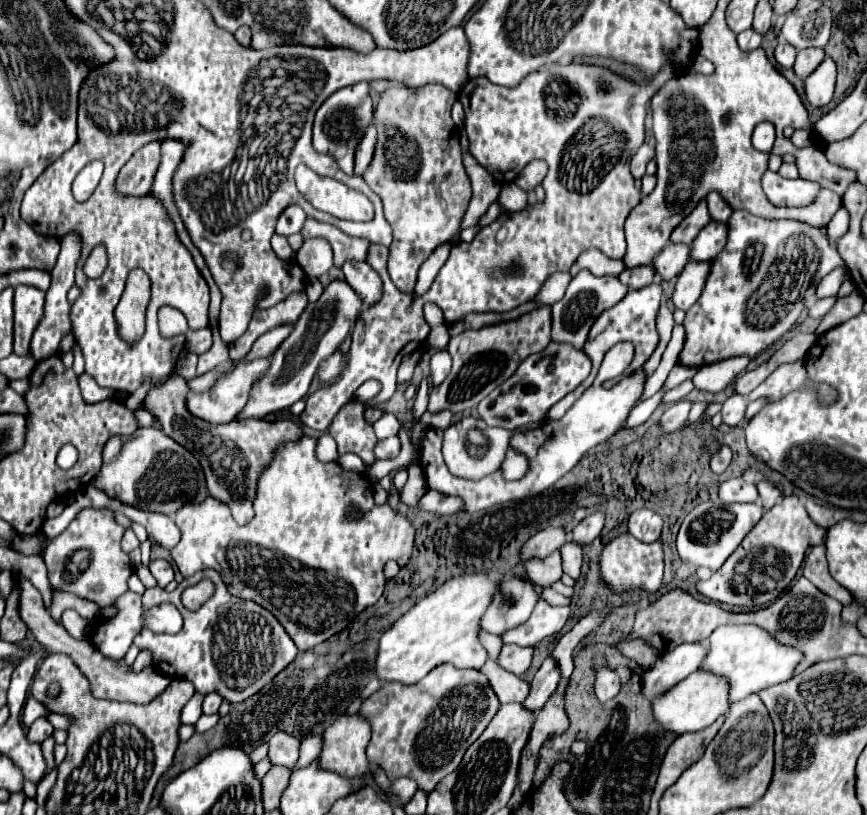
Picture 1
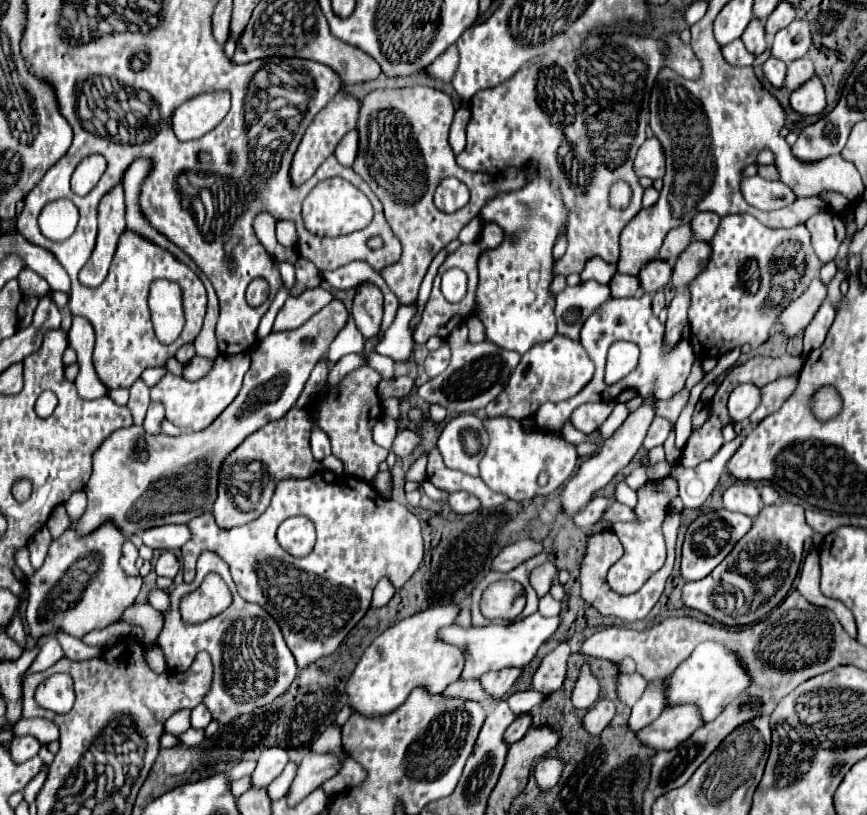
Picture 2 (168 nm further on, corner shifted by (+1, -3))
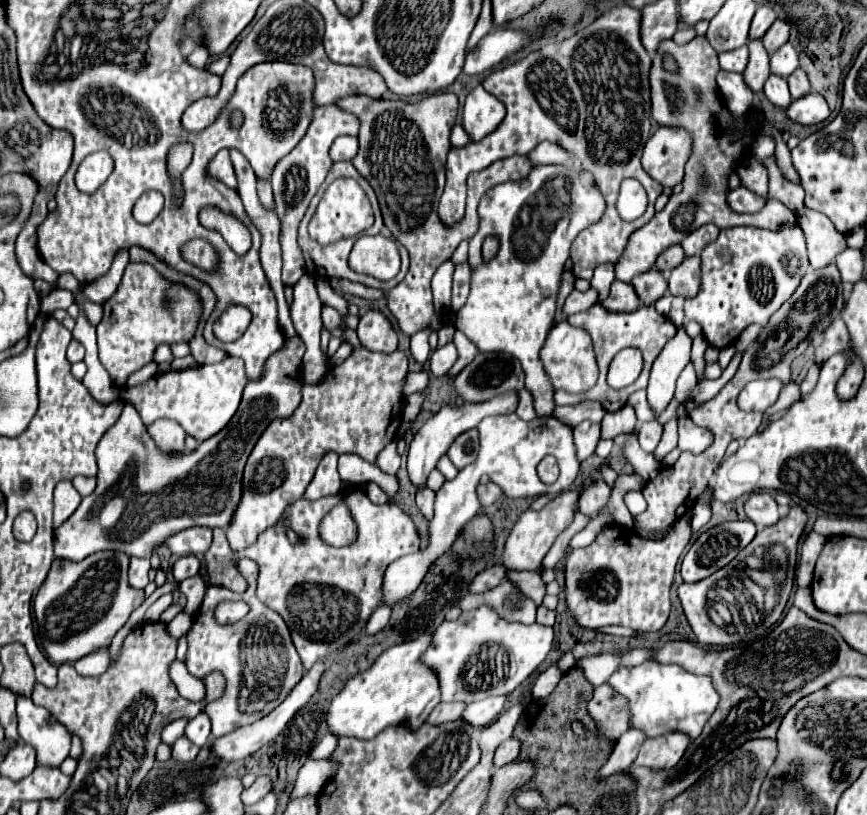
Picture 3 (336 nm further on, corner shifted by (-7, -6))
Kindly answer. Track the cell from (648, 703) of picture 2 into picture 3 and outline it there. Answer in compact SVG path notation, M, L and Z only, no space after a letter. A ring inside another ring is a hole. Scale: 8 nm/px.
M629 728L629 730L617 740L615 750L613 750L613 754L609 756L607 764L601 768L601 774L599 774L599 776L605 778L605 776L611 776L611 774L615 774L615 772L619 772L619 770L627 770L627 768L635 762L637 752L639 752L639 748L641 748L643 742L645 742L645 734L639 734L639 730Z

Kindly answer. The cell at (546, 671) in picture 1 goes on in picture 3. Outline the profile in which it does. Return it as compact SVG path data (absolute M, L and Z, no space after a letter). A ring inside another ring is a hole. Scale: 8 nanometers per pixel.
M517 738L505 740L495 752L495 766L505 766L505 764L513 762L519 752L521 752L521 742L517 742Z

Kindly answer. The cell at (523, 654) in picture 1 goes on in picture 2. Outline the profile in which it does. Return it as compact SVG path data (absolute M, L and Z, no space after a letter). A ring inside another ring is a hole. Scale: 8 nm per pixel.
M505 669L505 671L497 671L497 673L485 673L481 677L481 687L483 691L489 695L491 701L501 701L511 685L515 683L515 679L519 677L521 669Z

